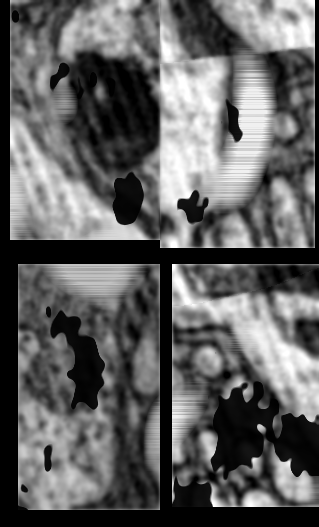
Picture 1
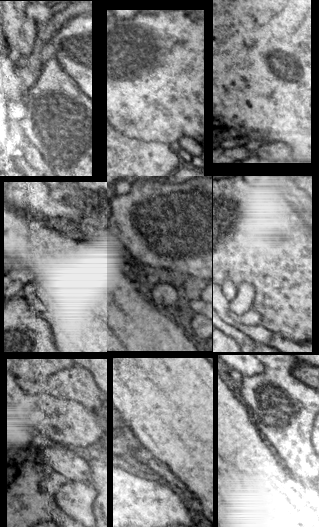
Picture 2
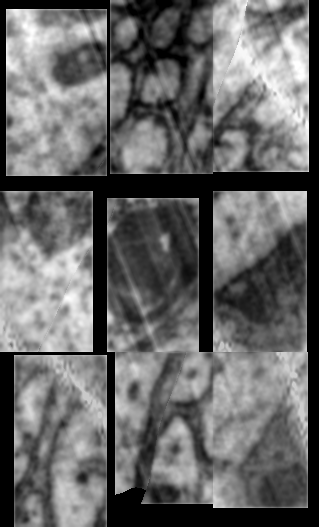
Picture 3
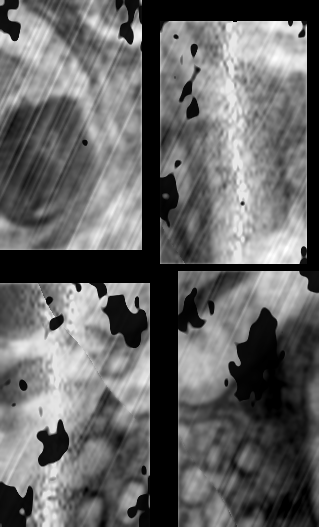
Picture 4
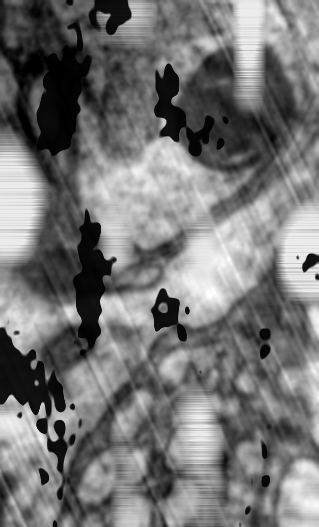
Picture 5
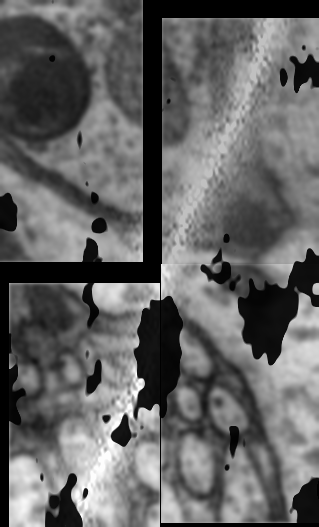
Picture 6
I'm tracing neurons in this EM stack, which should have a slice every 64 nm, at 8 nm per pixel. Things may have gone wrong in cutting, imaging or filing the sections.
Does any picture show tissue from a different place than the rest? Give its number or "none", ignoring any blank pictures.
2

